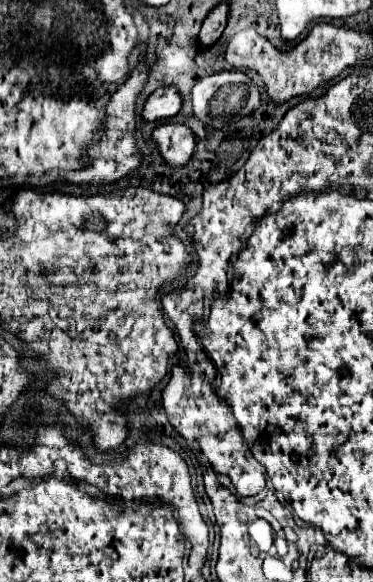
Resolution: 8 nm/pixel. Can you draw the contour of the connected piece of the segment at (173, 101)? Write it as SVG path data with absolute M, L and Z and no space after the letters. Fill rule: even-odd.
M161 88L161 90L155 90L145 106L143 106L143 120L147 122L157 122L161 118L167 118L167 116L175 116L181 108L181 96L177 94L177 90L171 88Z

